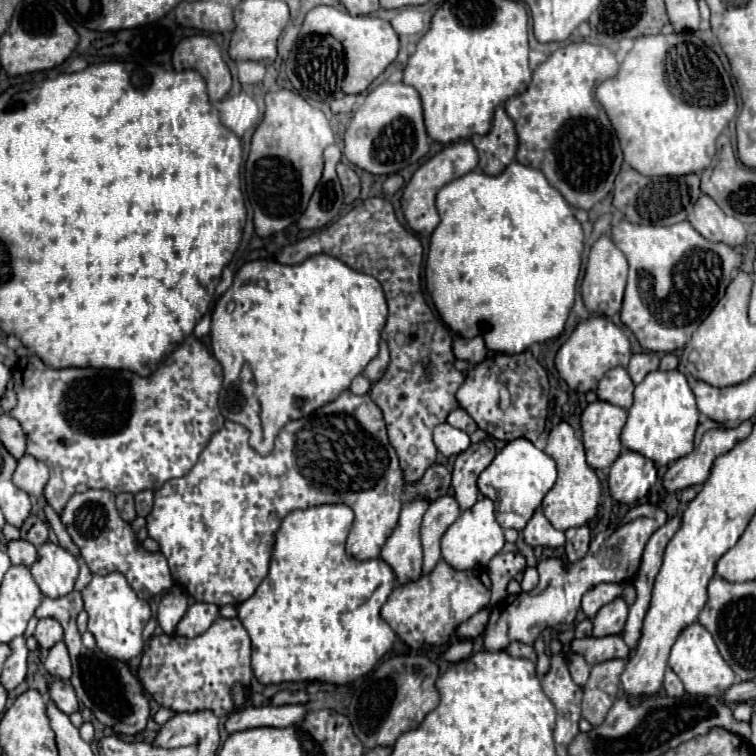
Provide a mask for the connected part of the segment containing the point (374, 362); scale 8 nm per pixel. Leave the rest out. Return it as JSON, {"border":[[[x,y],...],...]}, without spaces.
{"border":[[[380,340],[380,352],[378,352],[378,356],[370,360],[370,364],[366,366],[366,370],[364,370],[362,374],[364,374],[370,382],[376,382],[376,380],[380,380],[380,376],[386,372],[388,362],[390,362],[390,358],[388,358],[388,346],[386,346],[384,340]]]}

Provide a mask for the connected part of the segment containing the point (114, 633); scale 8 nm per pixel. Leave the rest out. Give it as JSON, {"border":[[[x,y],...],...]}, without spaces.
{"border":[[[118,572],[108,576],[94,576],[92,582],[82,590],[84,610],[88,612],[88,630],[96,638],[96,646],[110,658],[130,660],[144,650],[142,630],[150,620],[150,606],[146,600],[138,598],[128,586],[126,578]]]}

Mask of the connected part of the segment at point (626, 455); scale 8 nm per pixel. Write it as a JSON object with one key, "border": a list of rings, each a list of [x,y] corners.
{"border":[[[624,450],[610,466],[610,496],[622,504],[638,502],[656,484],[656,464],[638,452]]]}

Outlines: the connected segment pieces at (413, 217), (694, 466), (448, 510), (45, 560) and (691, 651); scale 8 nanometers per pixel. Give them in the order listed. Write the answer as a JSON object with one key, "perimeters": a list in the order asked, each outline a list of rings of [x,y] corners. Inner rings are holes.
{"perimeters":[[[[470,140],[458,142],[458,144],[454,144],[454,146],[448,146],[448,148],[444,148],[442,152],[438,152],[434,158],[430,158],[426,164],[422,164],[422,166],[414,172],[414,176],[410,178],[410,182],[406,184],[404,194],[402,194],[402,208],[404,208],[404,218],[406,218],[408,226],[410,226],[416,234],[420,234],[420,236],[430,236],[430,234],[434,232],[436,224],[440,222],[438,210],[436,210],[436,204],[434,204],[436,192],[438,192],[444,184],[452,182],[454,178],[460,178],[460,176],[464,176],[464,174],[476,170],[476,166],[478,166],[478,152],[476,152],[476,148],[472,146]]],[[[702,418],[700,424],[698,424],[698,430],[696,430],[694,450],[692,450],[688,456],[676,460],[676,462],[668,468],[668,472],[664,474],[664,486],[666,486],[666,490],[668,490],[668,492],[678,492],[678,490],[684,490],[684,488],[688,488],[688,486],[704,484],[706,478],[710,476],[710,470],[712,470],[712,466],[714,466],[714,460],[716,460],[718,456],[726,454],[728,450],[732,450],[738,440],[746,440],[748,434],[752,432],[752,426],[754,426],[754,422],[748,420],[748,422],[740,424],[738,428],[724,428],[722,424],[716,424],[712,418]]],[[[442,496],[430,502],[430,508],[422,520],[422,550],[424,550],[424,572],[432,572],[440,560],[440,538],[448,526],[460,516],[460,506],[454,496]]],[[[44,542],[38,548],[38,558],[30,566],[30,572],[42,594],[60,598],[74,590],[74,580],[78,578],[78,562],[62,546]]],[[[694,622],[692,626],[688,626],[678,636],[678,640],[672,646],[668,664],[676,672],[676,676],[682,680],[682,684],[684,684],[684,688],[686,688],[688,694],[722,696],[722,692],[734,682],[734,672],[732,672],[732,668],[728,668],[728,664],[720,656],[712,634],[702,624],[698,624],[698,622]]]]}

